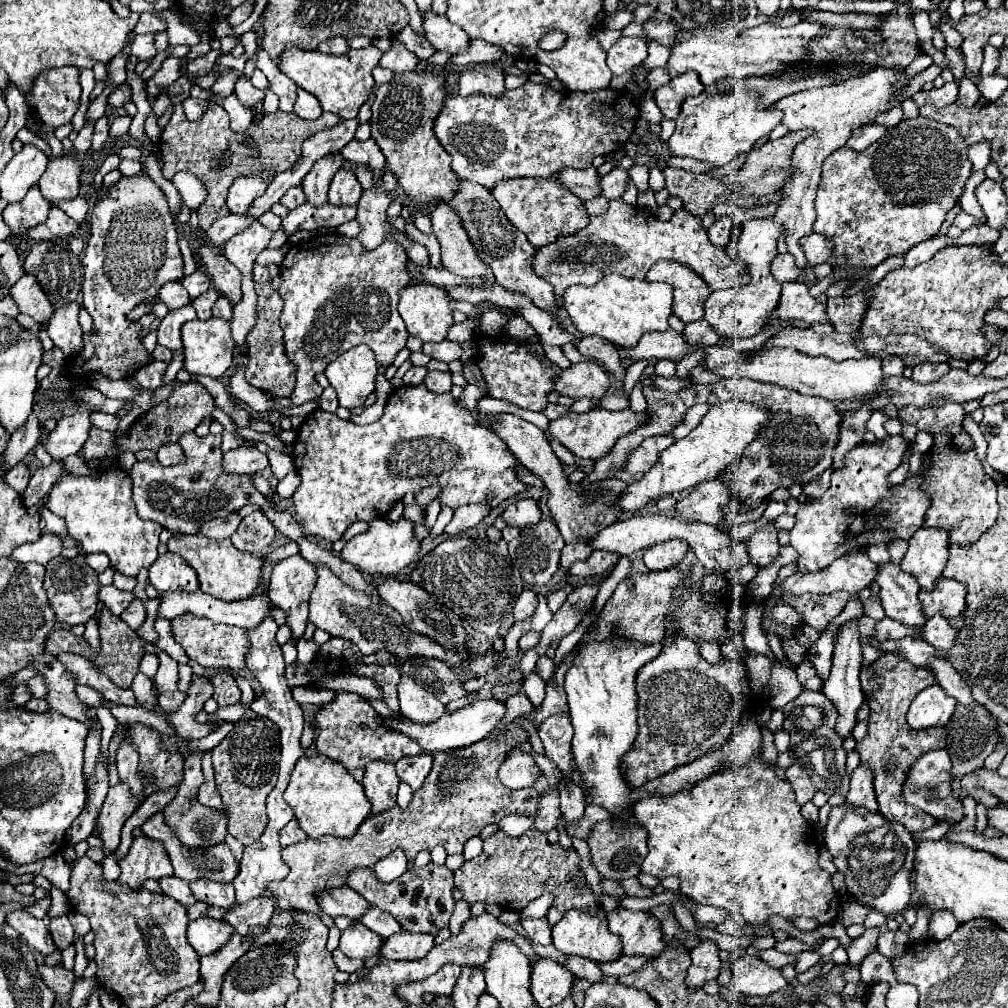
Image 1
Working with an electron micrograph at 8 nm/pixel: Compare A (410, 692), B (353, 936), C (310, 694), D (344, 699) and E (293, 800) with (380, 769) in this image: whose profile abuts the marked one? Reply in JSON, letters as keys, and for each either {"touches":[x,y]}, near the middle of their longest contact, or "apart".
{"A":"apart","B":"apart","C":"apart","D":{"touches":[378,760]},"E":{"touches":[366,796]}}

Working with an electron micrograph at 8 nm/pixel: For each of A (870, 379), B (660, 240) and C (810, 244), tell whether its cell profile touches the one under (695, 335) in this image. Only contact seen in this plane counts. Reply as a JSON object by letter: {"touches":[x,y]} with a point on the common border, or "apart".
{"A":{"touches":[707,346]},"B":"apart","C":"apart"}

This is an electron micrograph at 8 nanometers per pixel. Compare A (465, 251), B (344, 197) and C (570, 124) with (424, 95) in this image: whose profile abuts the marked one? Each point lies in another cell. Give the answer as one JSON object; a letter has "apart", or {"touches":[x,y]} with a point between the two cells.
{"A":{"touches":[439,200]},"B":"apart","C":{"touches":[440,141]}}

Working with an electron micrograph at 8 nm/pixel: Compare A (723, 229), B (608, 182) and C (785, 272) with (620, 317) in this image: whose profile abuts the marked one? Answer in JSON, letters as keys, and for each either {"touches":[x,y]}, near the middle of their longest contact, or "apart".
{"A":"apart","B":"apart","C":"apart"}

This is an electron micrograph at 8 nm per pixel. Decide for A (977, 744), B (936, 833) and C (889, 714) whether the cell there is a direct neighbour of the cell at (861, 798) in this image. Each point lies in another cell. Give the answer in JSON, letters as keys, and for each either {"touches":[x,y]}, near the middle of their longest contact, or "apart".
{"A":"apart","B":"apart","C":{"touches":[873,783]}}

